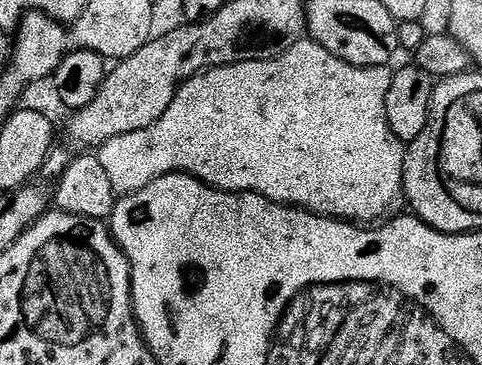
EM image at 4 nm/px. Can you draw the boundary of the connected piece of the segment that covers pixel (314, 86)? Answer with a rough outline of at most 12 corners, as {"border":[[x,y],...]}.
{"border":[[306,37],[213,67],[96,156],[373,225],[403,203],[389,67]]}

